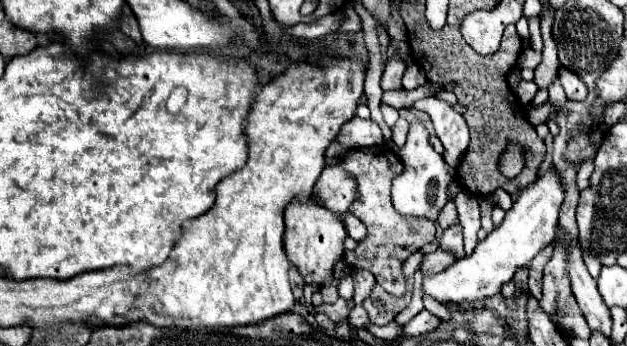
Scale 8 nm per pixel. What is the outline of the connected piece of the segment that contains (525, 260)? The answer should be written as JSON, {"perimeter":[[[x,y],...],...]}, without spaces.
{"perimeter":[[[551,170],[539,174],[539,178],[527,188],[519,190],[519,198],[513,208],[505,214],[505,220],[499,228],[495,228],[485,240],[481,240],[471,256],[465,256],[445,268],[435,276],[423,278],[423,292],[431,294],[437,302],[453,302],[461,304],[463,300],[481,300],[487,296],[495,296],[505,282],[509,282],[515,272],[527,266],[539,250],[553,244],[557,238],[557,218],[559,208],[565,200],[563,184],[559,182],[559,172]]]}

